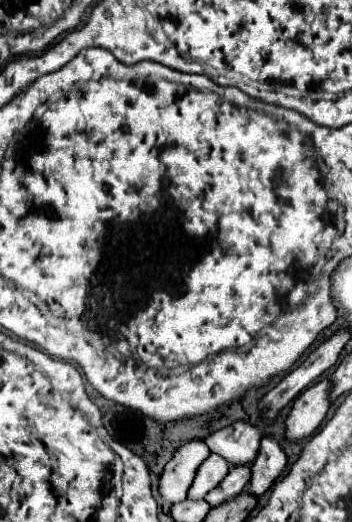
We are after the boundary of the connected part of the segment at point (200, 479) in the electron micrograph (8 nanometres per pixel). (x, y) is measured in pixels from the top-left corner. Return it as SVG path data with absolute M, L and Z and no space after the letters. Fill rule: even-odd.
M210 454L198 468L196 478L188 490L188 498L190 500L202 500L212 488L218 486L218 482L228 474L230 466L228 462L224 462L224 458L220 458L218 454Z

